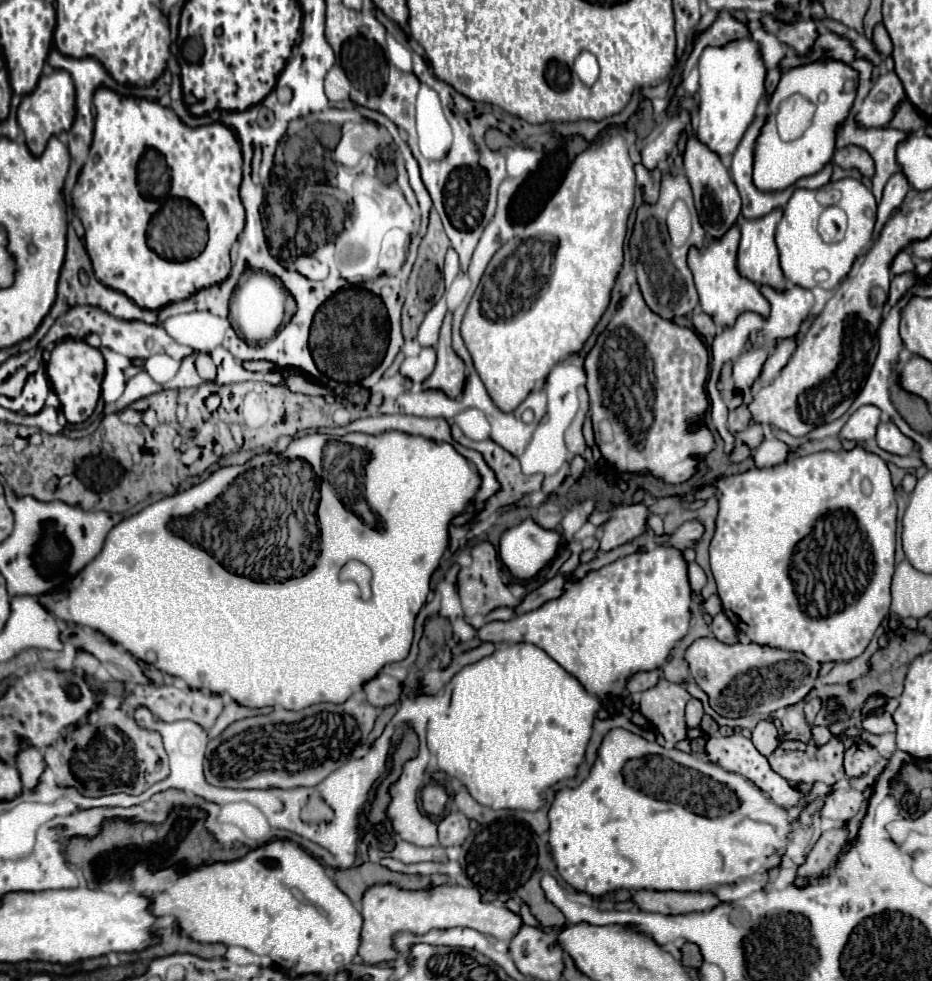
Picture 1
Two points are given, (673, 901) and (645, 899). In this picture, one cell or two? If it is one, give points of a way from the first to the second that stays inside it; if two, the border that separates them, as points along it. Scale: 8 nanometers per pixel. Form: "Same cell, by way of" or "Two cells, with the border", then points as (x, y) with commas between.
Same cell, by way of (659, 901)

